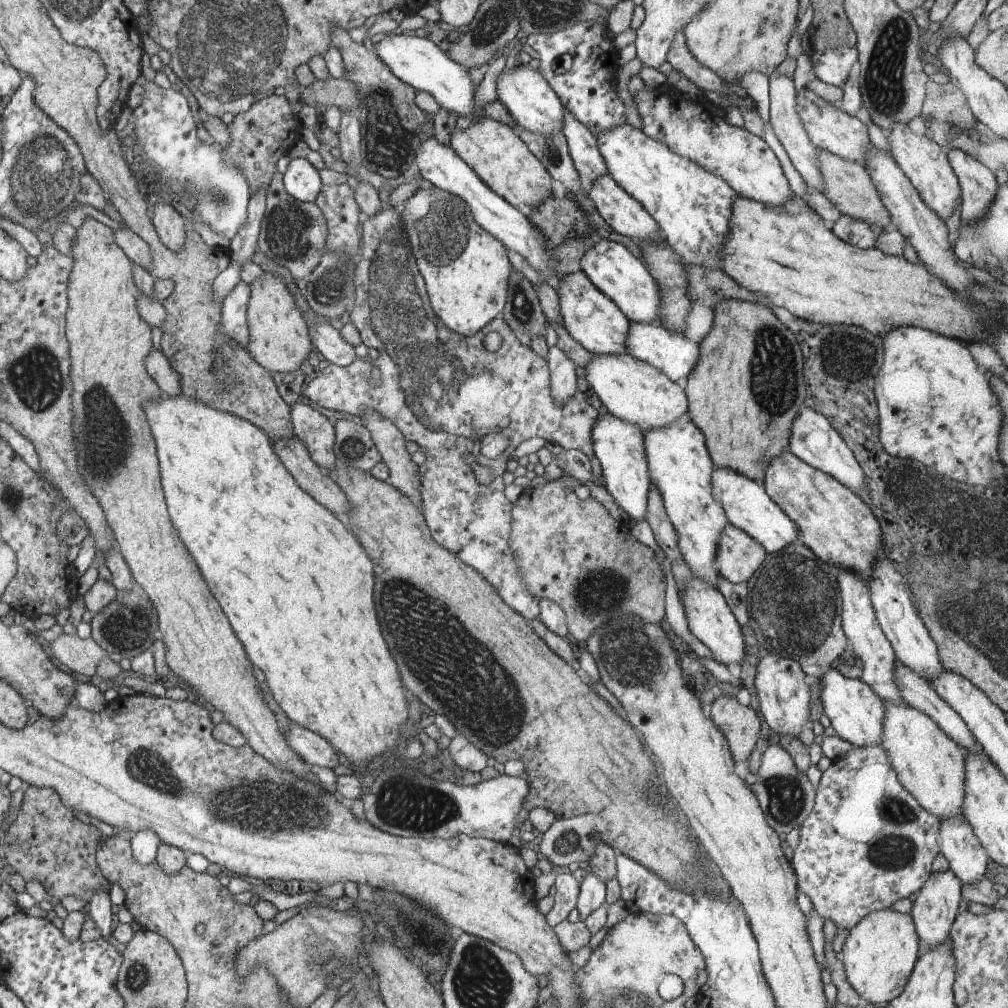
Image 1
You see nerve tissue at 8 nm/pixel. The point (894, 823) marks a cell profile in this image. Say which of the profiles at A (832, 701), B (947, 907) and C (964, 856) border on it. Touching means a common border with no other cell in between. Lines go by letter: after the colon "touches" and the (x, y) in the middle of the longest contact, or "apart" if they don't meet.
A: touches (867, 745)
B: touches (926, 880)
C: touches (936, 836)

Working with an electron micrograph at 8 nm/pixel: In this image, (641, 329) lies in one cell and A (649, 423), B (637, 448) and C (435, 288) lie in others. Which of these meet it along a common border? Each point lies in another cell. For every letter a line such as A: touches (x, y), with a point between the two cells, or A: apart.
A: touches (652, 365)
B: apart
C: apart

